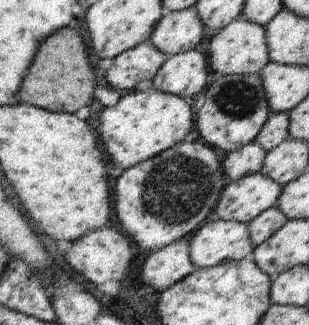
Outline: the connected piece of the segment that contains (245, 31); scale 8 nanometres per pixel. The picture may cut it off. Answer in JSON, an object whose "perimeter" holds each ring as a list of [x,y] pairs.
{"perimeter":[[[242,18],[235,19],[211,39],[206,56],[212,73],[241,76],[259,74],[259,71],[270,62],[265,29],[257,23]]]}

